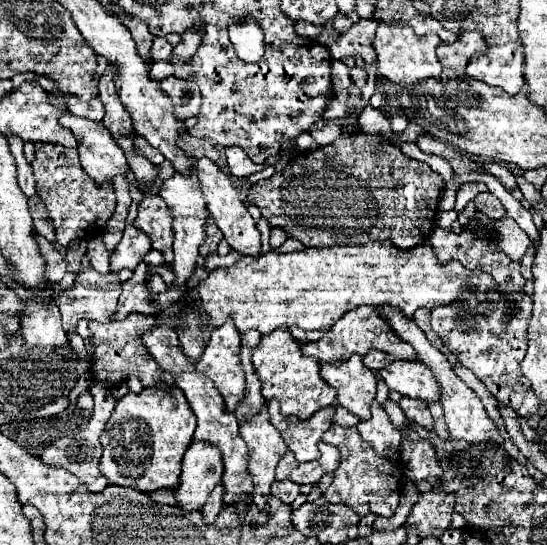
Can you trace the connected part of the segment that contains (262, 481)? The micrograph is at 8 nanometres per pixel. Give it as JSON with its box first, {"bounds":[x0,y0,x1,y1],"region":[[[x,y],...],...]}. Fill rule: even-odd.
{"bounds":[240,407,286,511],"region":[[[266,407],[240,425],[240,437],[248,445],[248,475],[252,479],[252,503],[264,511],[270,499],[270,487],[274,483],[274,469],[280,457],[286,453],[286,445],[280,431],[270,423]]]}

